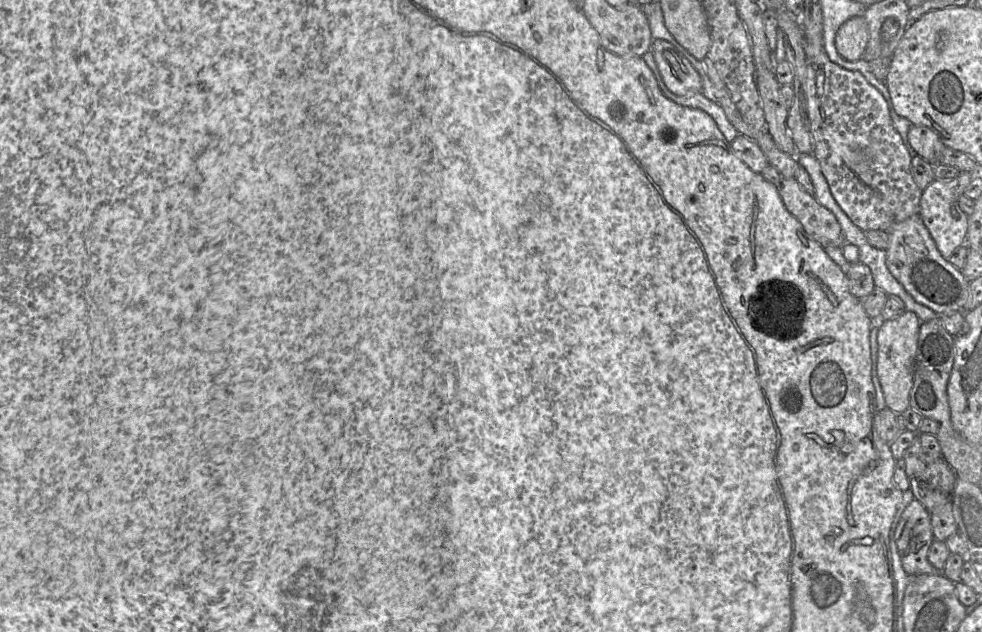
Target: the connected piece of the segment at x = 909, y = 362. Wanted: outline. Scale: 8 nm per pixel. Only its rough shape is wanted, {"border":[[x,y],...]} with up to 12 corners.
{"border":[[922,322],[881,323],[877,376],[886,406],[909,408]]}

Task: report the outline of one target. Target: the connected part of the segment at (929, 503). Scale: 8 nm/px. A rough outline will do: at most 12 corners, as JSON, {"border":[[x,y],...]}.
{"border":[[940,457],[910,478],[929,513],[952,502],[956,475]]}

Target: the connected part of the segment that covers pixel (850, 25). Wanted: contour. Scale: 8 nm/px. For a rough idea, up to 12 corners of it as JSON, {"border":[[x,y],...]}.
{"border":[[863,15],[845,21],[835,35],[838,54],[864,56],[869,30]]}

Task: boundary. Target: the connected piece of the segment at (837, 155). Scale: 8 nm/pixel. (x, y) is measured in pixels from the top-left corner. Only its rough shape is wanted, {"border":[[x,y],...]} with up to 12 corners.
{"border":[[805,41],[813,155],[863,231],[919,214],[887,102]]}

